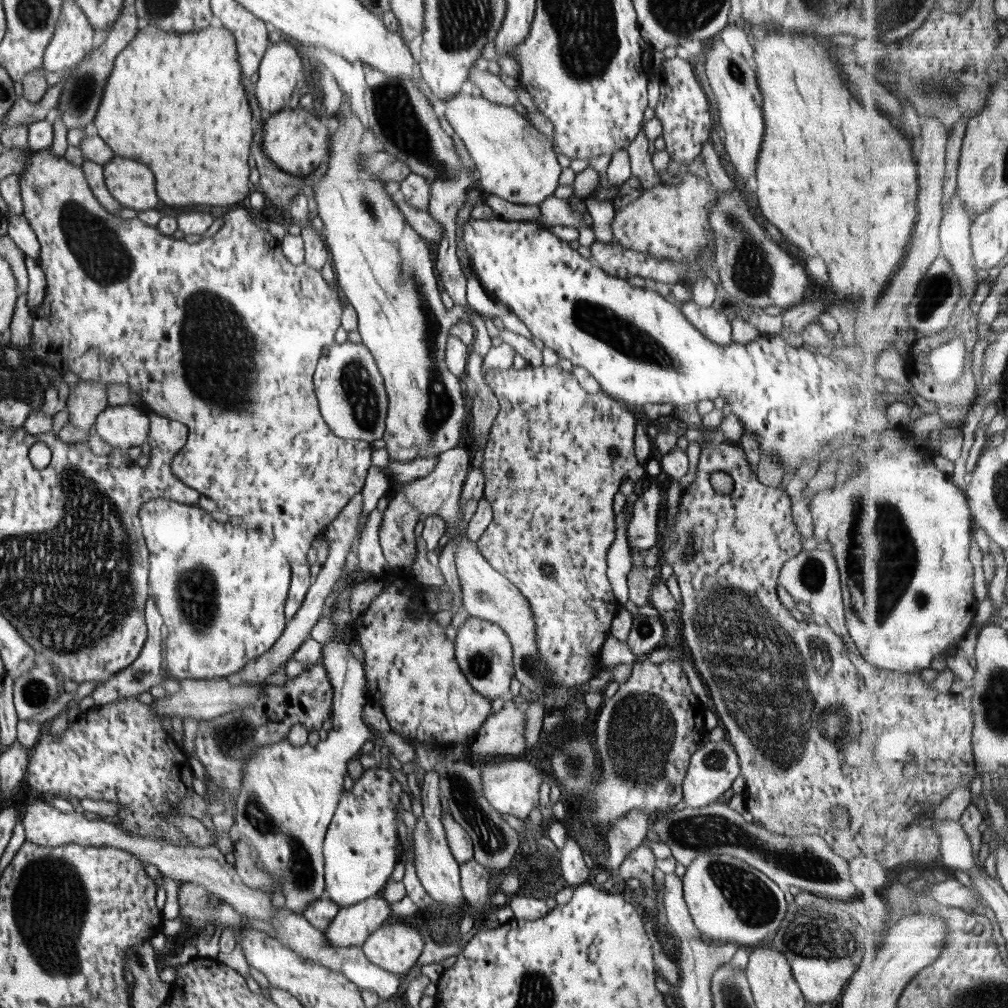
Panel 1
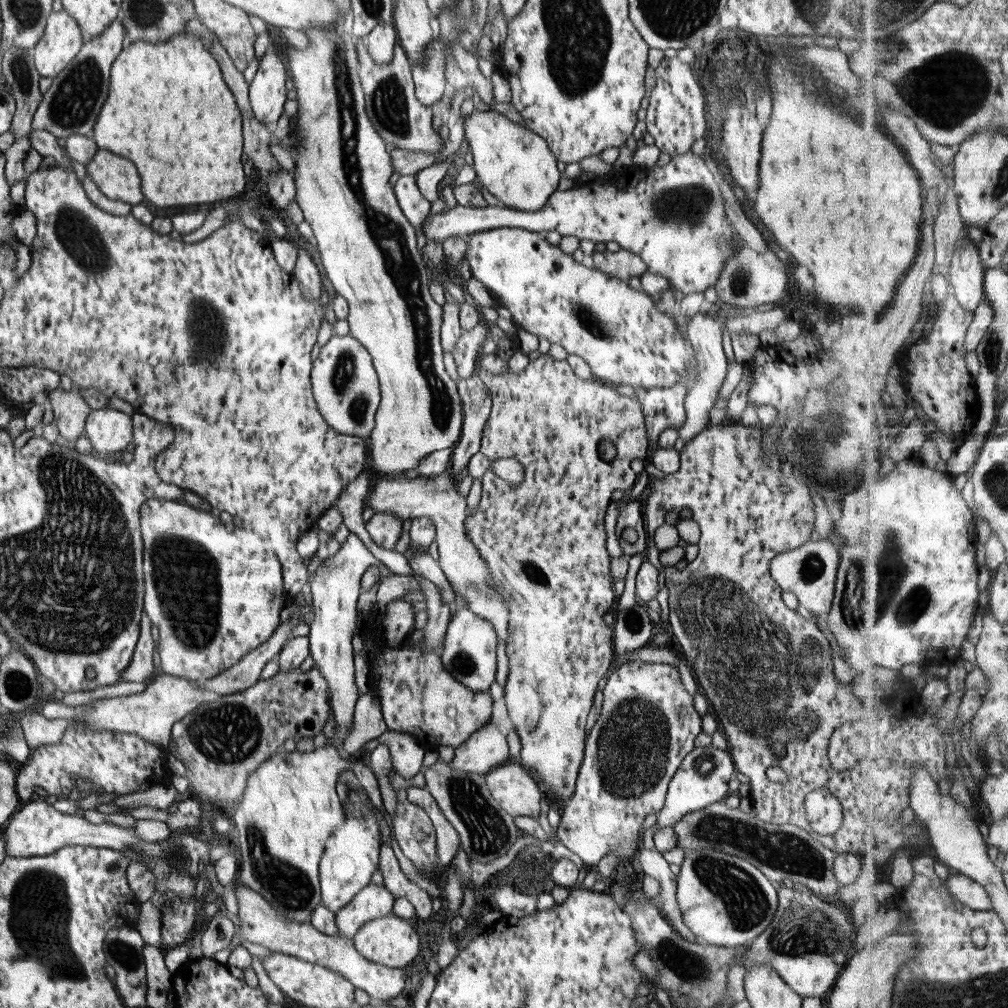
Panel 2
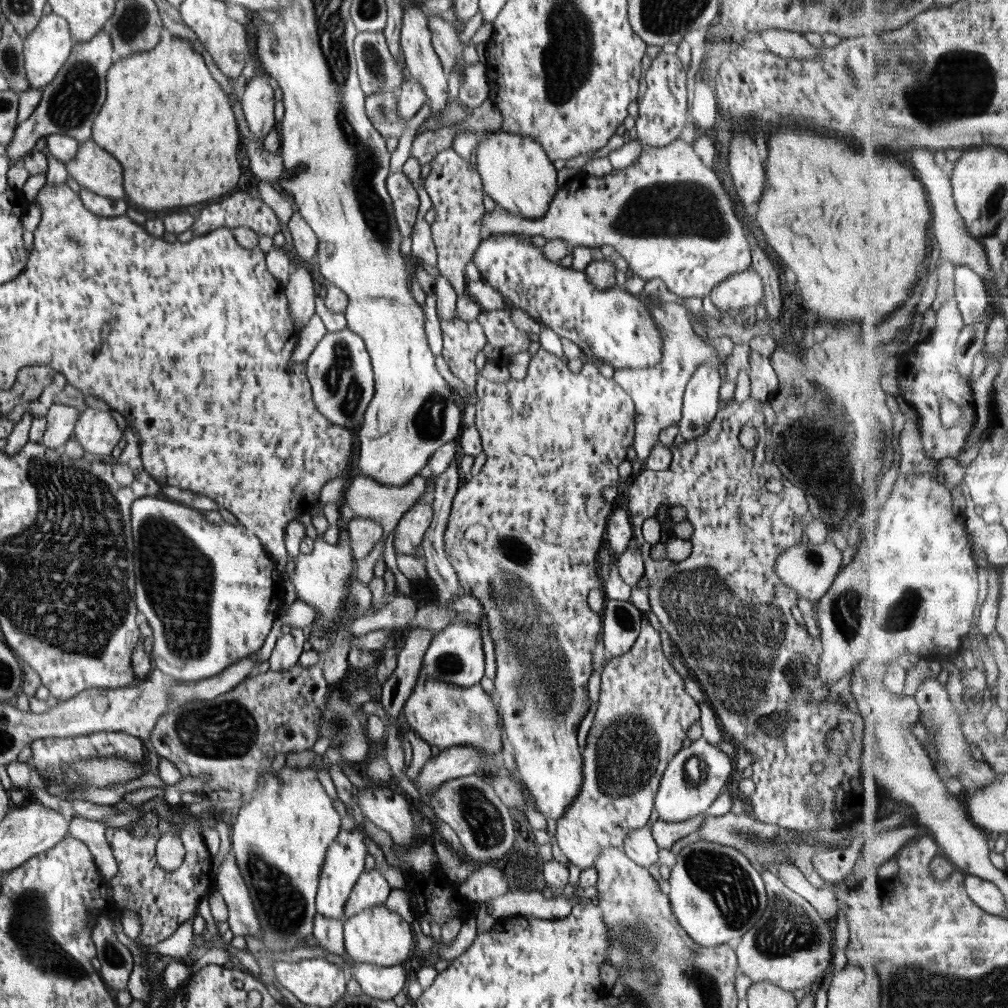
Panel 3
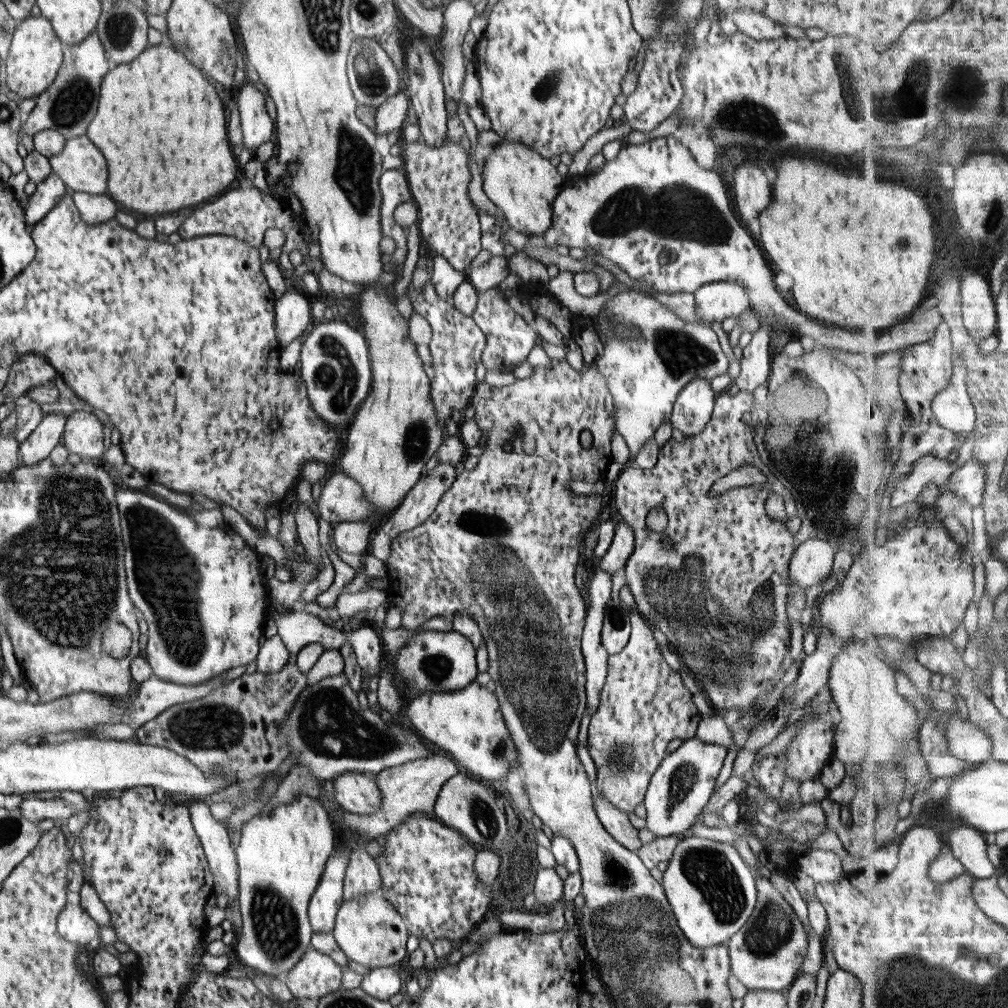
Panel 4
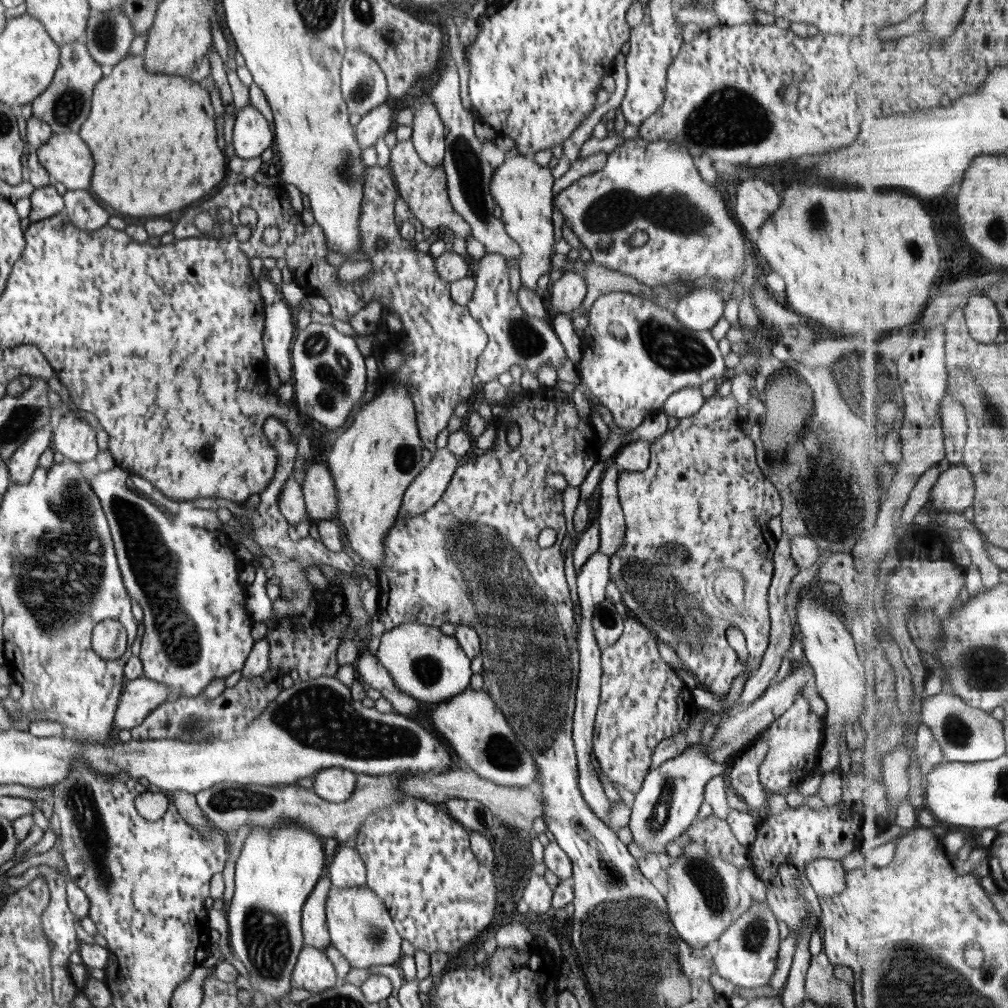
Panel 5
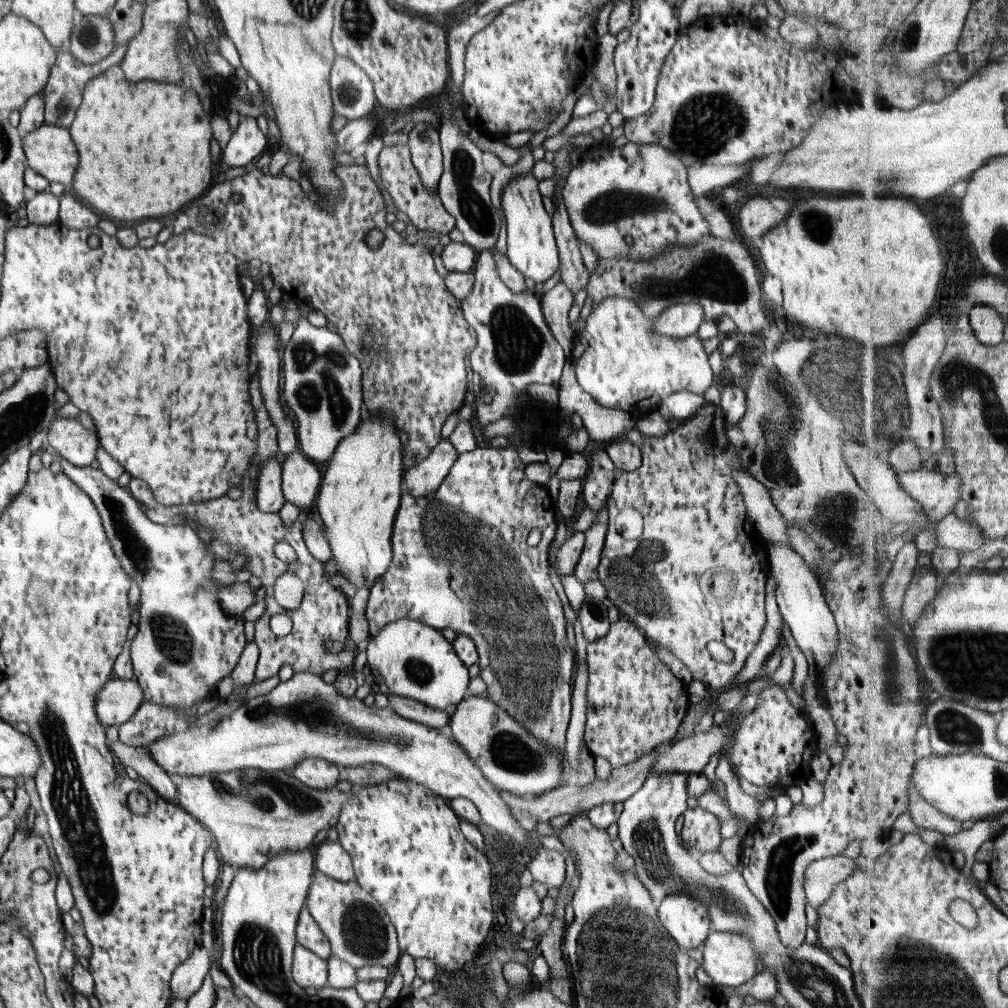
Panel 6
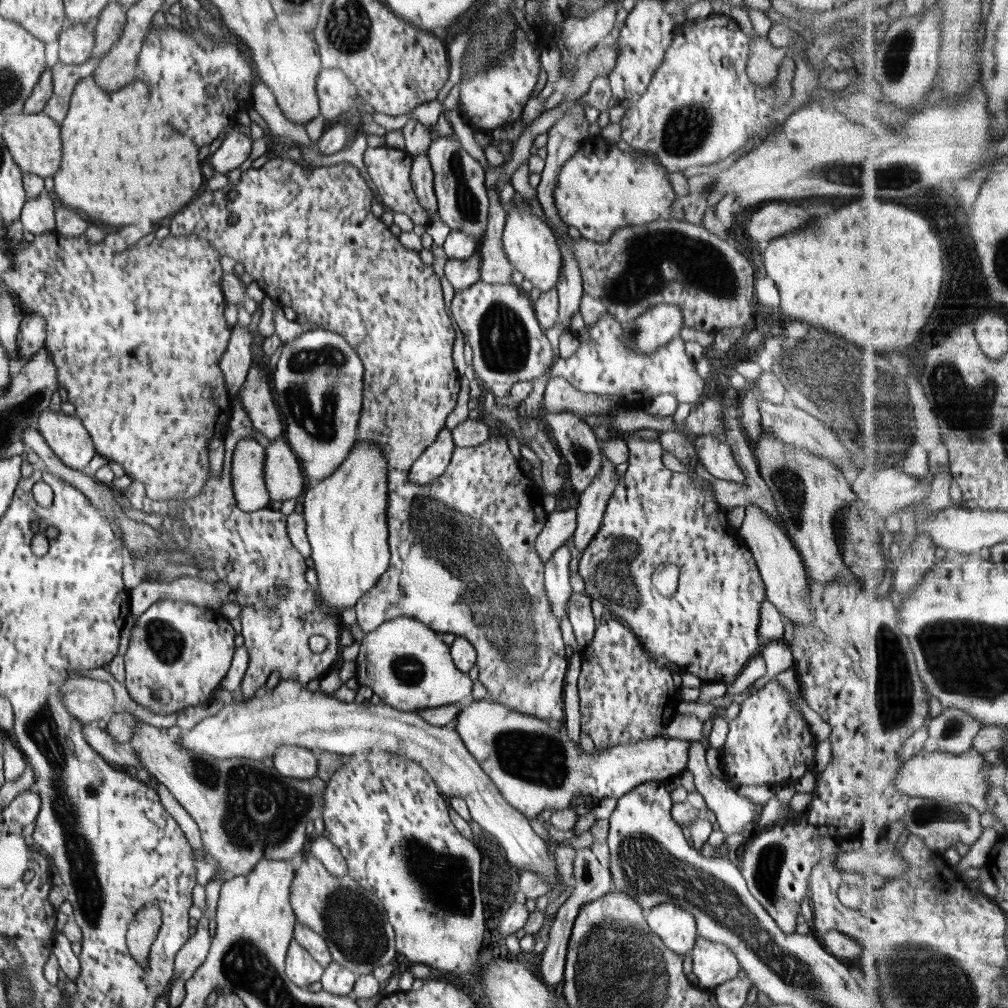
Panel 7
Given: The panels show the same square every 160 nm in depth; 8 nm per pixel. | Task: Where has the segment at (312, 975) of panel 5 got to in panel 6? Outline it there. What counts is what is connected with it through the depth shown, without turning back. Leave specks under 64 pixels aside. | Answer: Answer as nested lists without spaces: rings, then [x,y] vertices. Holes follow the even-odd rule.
[[[297,944],[291,966],[291,974],[297,986],[304,990],[310,987],[323,990],[328,983],[328,972],[327,960]]]

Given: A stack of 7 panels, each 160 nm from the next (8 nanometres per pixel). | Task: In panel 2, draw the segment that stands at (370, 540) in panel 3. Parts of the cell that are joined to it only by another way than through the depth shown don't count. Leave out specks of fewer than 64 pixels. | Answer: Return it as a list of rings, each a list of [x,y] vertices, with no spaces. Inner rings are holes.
[[[390,512],[375,513],[370,521],[366,523],[366,530],[370,533],[372,540],[378,545],[395,553],[396,542],[402,534],[402,523],[404,520],[396,518]]]

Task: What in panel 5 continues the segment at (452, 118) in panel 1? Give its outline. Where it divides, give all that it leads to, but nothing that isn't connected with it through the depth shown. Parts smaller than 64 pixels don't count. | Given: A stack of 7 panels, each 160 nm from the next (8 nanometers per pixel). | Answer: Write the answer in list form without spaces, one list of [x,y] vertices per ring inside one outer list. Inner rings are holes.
[[[515,151],[499,167],[493,169],[489,184],[490,194],[502,210],[501,221],[506,233],[522,247],[519,259],[521,284],[543,294],[538,288],[540,276],[551,270],[551,256],[556,244],[552,222],[554,177],[549,167],[542,167],[534,158]]]

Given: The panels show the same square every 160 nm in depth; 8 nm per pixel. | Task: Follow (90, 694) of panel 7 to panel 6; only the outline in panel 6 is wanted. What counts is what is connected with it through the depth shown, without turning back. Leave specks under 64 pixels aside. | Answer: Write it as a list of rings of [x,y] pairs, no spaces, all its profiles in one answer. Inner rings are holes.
[[[110,678],[97,694],[96,716],[106,727],[124,724],[132,719],[143,703],[142,687],[132,679]]]

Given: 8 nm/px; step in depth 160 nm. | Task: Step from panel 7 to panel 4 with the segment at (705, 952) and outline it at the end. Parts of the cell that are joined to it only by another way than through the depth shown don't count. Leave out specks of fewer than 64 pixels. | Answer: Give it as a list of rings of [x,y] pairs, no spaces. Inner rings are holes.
[[[756,871],[755,876],[757,901],[754,913],[750,915],[746,925],[730,938],[726,946],[730,955],[730,974],[748,990],[790,989],[802,971],[801,966],[808,953],[808,936],[804,924],[780,891],[770,883],[768,875]]]

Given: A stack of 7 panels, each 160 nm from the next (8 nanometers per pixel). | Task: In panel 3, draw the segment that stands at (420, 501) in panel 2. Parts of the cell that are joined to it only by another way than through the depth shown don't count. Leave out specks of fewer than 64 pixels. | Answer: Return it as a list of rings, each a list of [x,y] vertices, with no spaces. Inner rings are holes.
[[[365,476],[352,477],[344,493],[344,501],[341,506],[348,506],[352,509],[355,517],[360,519],[370,519],[377,522],[383,528],[383,538],[380,542],[384,543],[388,534],[395,530],[396,525],[406,515],[410,509],[414,509],[420,501],[430,500],[432,503],[433,481],[431,478],[414,476],[408,484],[404,486],[382,486]]]

